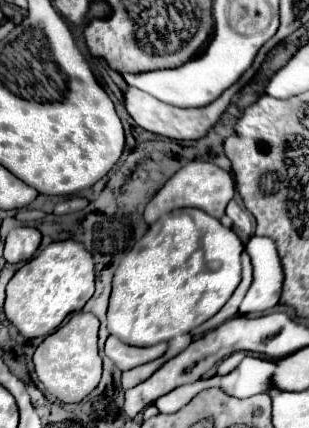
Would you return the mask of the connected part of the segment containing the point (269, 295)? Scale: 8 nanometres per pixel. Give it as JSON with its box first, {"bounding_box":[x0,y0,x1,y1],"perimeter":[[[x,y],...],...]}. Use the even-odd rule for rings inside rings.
{"bounding_box":[241,236,283,314],"perimeter":[[[253,236],[247,242],[247,254],[253,266],[252,284],[241,302],[241,314],[265,312],[277,306],[283,286],[283,270],[275,250],[275,242],[267,236]]]}

